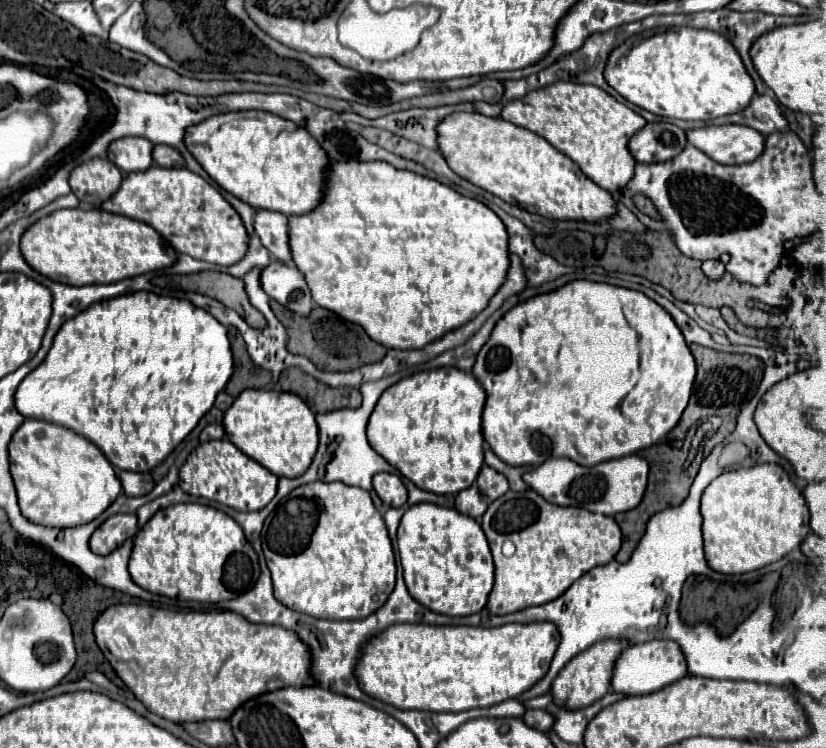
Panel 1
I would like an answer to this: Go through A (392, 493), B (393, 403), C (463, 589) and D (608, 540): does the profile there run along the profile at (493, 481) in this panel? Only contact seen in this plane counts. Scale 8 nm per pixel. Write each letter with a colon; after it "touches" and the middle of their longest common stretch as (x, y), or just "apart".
A: apart
B: touches (478, 473)
C: apart
D: touches (499, 496)

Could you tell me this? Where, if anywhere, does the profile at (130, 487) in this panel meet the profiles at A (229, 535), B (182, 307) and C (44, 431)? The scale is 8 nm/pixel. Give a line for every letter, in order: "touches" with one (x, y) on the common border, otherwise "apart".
A: apart
B: touches (133, 471)
C: touches (120, 481)

